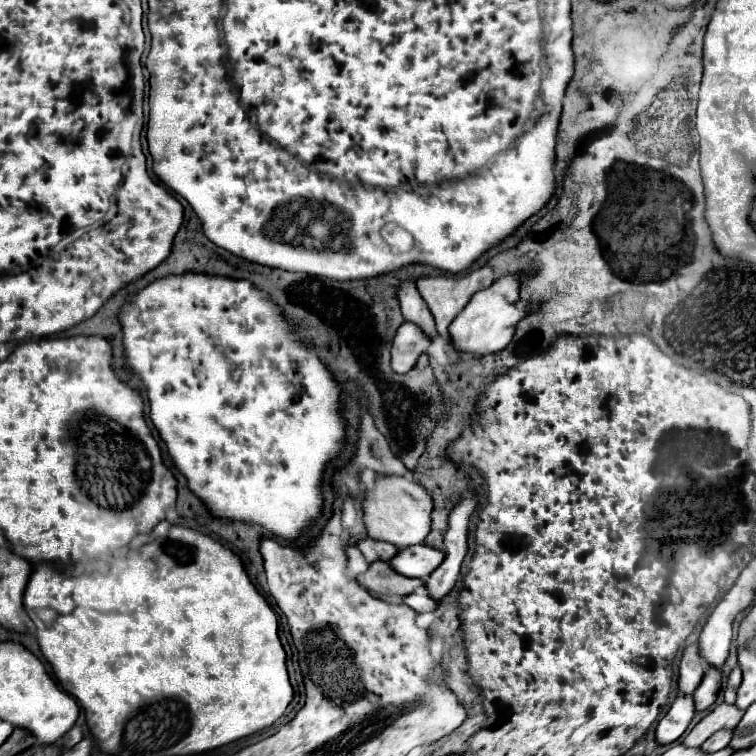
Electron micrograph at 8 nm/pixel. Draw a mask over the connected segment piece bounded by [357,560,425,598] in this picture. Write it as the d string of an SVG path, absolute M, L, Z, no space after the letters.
M373 562L369 570L361 576L357 576L357 582L361 582L365 588L377 592L377 594L393 594L393 596L409 596L417 588L425 588L425 582L419 578L407 578L401 576L391 568L389 562Z

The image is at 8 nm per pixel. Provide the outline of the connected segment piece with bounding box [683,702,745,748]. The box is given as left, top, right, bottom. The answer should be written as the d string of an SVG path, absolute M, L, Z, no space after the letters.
M723 702L723 704L719 704L713 712L709 712L709 714L685 736L683 744L685 744L685 746L691 746L691 748L701 746L701 744L703 744L711 734L715 734L717 730L721 730L721 728L735 728L735 726L739 724L739 720L741 720L743 714L745 714L745 712L741 712L735 704Z

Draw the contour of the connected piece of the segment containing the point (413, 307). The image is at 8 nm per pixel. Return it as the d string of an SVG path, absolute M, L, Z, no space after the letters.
M405 284L405 288L401 288L401 292L399 292L399 300L401 300L401 314L403 314L403 318L407 322L419 326L421 332L429 340L435 340L439 334L435 330L433 316L429 312L427 304L421 300L415 284Z

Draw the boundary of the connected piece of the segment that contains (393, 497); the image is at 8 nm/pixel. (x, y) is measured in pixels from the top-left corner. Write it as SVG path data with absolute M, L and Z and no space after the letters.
M379 476L375 482L373 496L363 500L363 510L369 538L391 542L397 548L423 544L427 534L431 532L433 500L421 484L407 476Z

